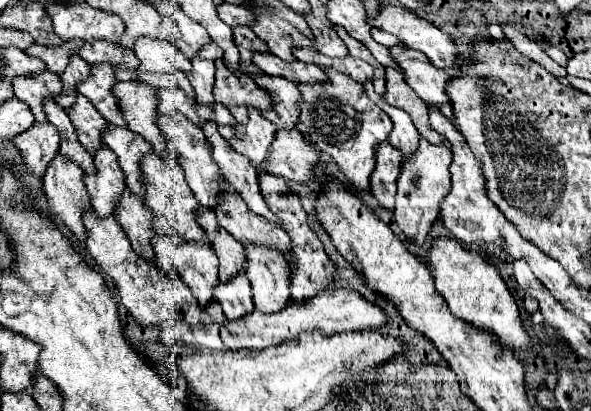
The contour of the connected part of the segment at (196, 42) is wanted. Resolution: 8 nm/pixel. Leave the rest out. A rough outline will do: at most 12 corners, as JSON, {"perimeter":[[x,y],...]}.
{"perimeter":[[190,18],[180,24],[180,48],[186,58],[212,40]]}

